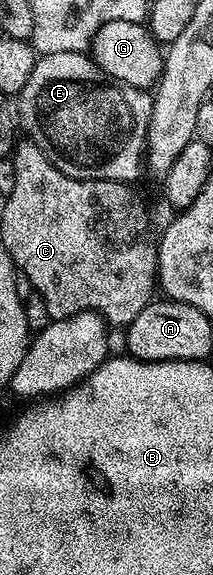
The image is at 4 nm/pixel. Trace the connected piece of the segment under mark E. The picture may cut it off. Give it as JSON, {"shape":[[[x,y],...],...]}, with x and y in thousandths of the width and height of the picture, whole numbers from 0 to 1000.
{"shape":[[[268,90],[164,103],[150,129],[131,129],[131,143],[75,169],[75,200],[117,242],[150,245],[310,306],[629,317],[648,297],[676,292],[685,228],[718,183],[723,169],[700,158],[535,139],[404,90]]]}

